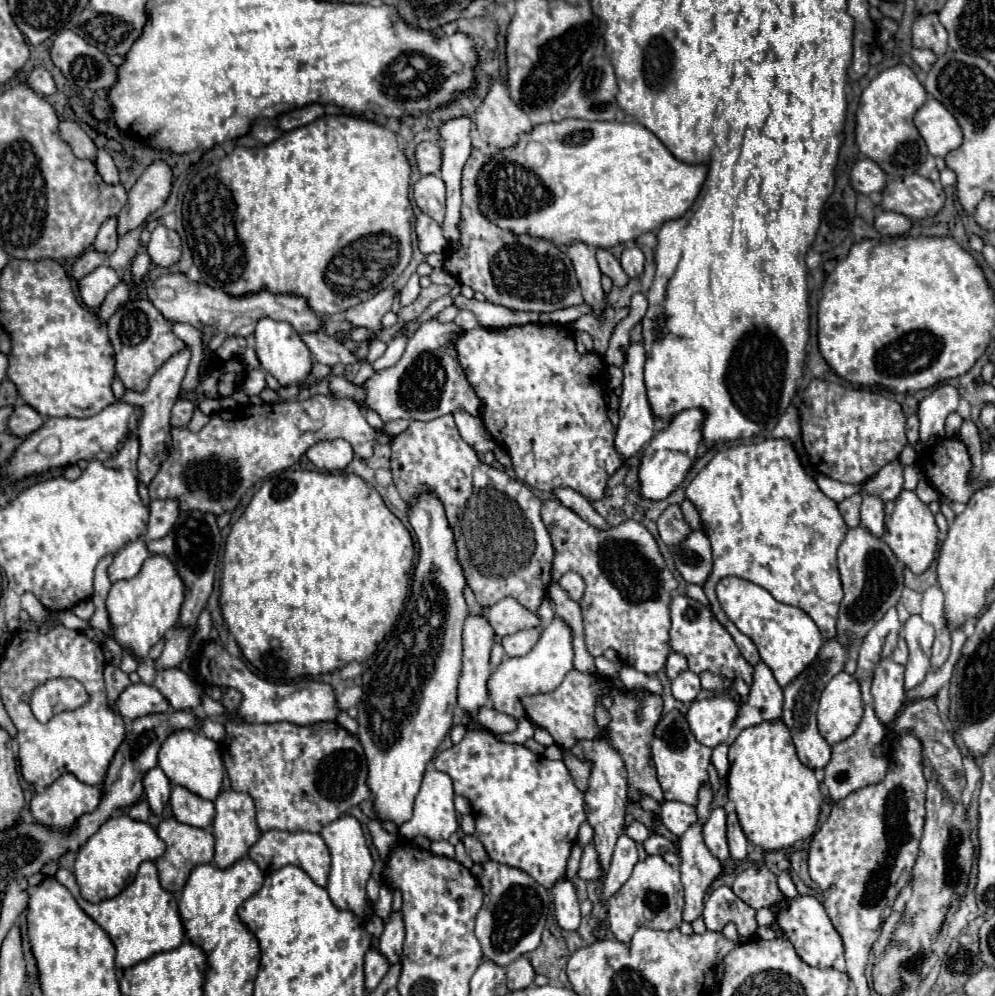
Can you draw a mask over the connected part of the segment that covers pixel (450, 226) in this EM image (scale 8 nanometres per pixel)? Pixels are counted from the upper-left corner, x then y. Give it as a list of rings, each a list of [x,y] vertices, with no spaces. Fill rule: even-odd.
[[[467,116],[449,120],[439,130],[443,148],[441,178],[447,186],[447,212],[443,220],[443,232],[451,244],[457,244],[461,236],[461,170],[467,156],[471,154],[471,130],[473,120]]]

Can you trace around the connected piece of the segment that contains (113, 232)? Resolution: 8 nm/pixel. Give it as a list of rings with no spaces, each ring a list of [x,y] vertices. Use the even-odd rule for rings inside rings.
[[[111,216],[101,224],[101,230],[99,230],[93,246],[95,246],[95,250],[111,254],[117,248],[117,238],[119,238],[117,236],[117,216]]]

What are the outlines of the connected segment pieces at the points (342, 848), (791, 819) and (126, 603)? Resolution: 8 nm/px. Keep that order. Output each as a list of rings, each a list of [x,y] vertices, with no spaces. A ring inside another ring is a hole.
[[[341,816],[335,822],[323,826],[321,836],[331,852],[331,872],[327,882],[327,892],[337,908],[353,910],[355,914],[367,912],[367,898],[365,898],[365,882],[371,876],[373,858],[367,848],[367,840],[361,828],[361,822],[355,816]]]
[[[781,720],[761,722],[741,730],[729,746],[729,800],[735,804],[745,836],[763,850],[789,848],[809,838],[819,820],[823,796],[815,772],[797,758],[791,734]]]
[[[161,554],[149,556],[135,578],[119,580],[109,590],[107,610],[117,642],[125,648],[131,648],[137,656],[145,658],[149,648],[157,644],[169,628],[177,624],[183,600],[185,600],[185,582],[177,574],[173,562]]]

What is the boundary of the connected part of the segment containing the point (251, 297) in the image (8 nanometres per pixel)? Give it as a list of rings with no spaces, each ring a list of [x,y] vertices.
[[[161,274],[155,282],[149,284],[147,296],[153,306],[169,320],[185,322],[203,332],[203,342],[207,350],[217,350],[219,344],[227,336],[249,336],[255,330],[255,324],[261,316],[269,316],[273,320],[289,322],[299,334],[319,332],[323,322],[309,308],[307,298],[297,294],[271,294],[269,290],[261,290],[255,294],[231,296],[221,288],[211,288],[205,282],[193,282],[185,274]]]

